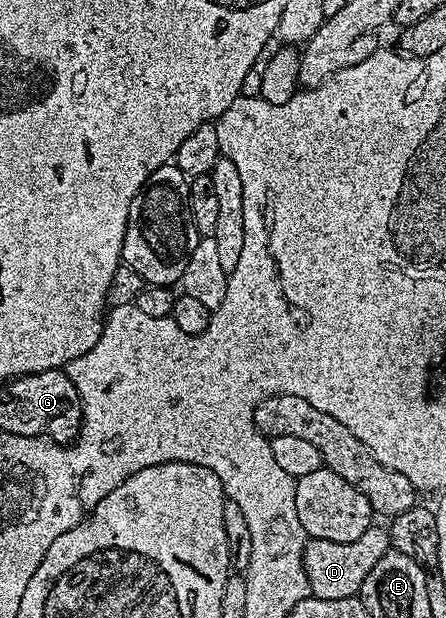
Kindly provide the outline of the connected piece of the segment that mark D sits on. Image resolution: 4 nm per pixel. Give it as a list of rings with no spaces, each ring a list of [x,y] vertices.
[[[378,523],[371,524],[370,529],[364,531],[360,539],[352,539],[352,543],[328,543],[324,539],[307,540],[302,548],[302,562],[308,575],[311,594],[320,599],[348,599],[359,596],[364,579],[368,579],[368,571],[372,571],[372,567],[376,567],[376,563],[380,563],[380,559],[384,559],[384,555],[391,552],[391,549],[390,534],[383,526],[381,529]]]

